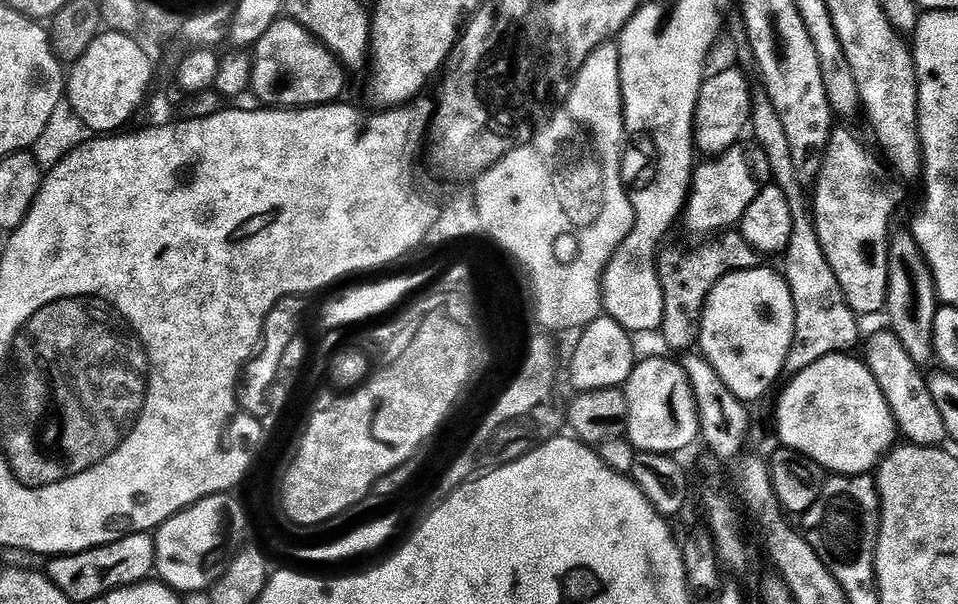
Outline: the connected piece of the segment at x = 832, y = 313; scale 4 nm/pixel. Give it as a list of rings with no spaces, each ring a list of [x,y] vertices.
[[[763,90],[752,93],[750,132],[756,135],[755,143],[763,148],[769,160],[771,179],[775,187],[780,188],[782,194],[786,194],[786,202],[790,202],[792,211],[792,233],[788,248],[782,253],[784,260],[782,275],[790,286],[790,294],[794,298],[796,307],[794,342],[790,346],[790,354],[784,363],[784,370],[785,373],[795,374],[814,366],[814,362],[827,356],[851,353],[852,347],[860,340],[861,321],[856,312],[850,310],[846,302],[846,294],[842,294],[842,286],[838,286],[838,278],[834,278],[834,270],[830,270],[830,262],[822,250],[822,242],[818,242],[814,212],[810,207],[809,195],[807,198],[804,194],[805,181],[802,179],[801,169],[795,166],[782,122],[770,98]]]

